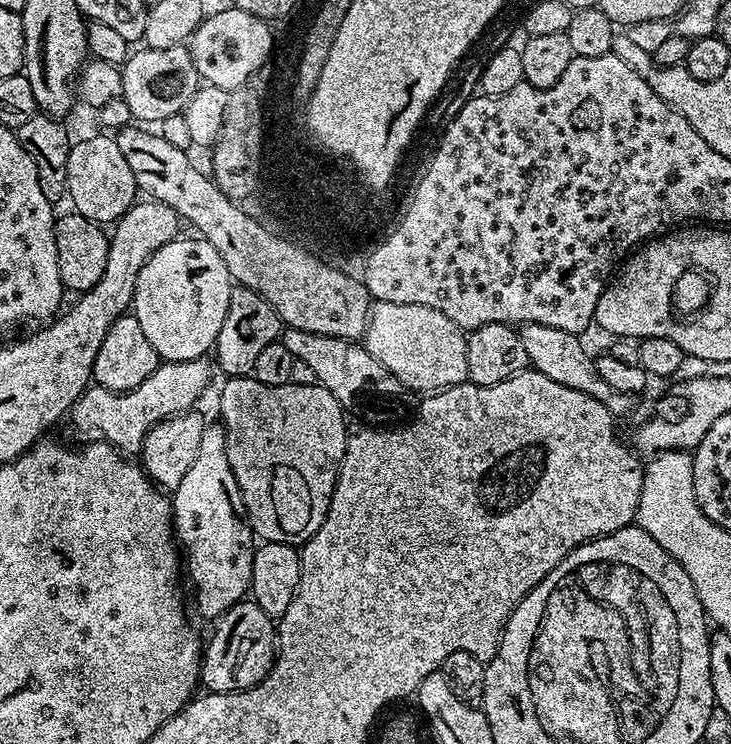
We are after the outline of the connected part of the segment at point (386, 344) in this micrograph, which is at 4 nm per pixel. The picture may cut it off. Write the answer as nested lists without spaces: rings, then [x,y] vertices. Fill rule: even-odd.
[[[375,301],[368,314],[368,328],[364,331],[362,344],[370,355],[378,360],[392,375],[396,375],[405,389],[432,394],[442,388],[463,384],[468,380],[468,342],[465,333],[446,314],[430,306],[414,306],[398,302]]]

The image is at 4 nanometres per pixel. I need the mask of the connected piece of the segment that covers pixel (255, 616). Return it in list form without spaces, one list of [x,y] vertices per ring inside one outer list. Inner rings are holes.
[[[245,598],[215,621],[216,629],[202,648],[200,684],[208,692],[244,692],[268,677],[278,651],[278,628],[256,601]]]

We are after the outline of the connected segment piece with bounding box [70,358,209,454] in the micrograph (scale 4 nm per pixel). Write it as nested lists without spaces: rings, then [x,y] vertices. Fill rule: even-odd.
[[[204,358],[161,363],[142,386],[129,392],[111,392],[99,386],[89,386],[70,409],[72,424],[80,432],[93,433],[96,435],[93,437],[116,445],[125,454],[139,453],[146,434],[159,420],[197,407],[196,399],[208,388],[207,363],[209,361]]]

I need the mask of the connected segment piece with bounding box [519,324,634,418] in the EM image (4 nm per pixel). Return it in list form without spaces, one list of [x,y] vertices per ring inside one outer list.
[[[526,324],[519,329],[522,346],[526,349],[528,363],[533,369],[562,386],[570,386],[570,390],[582,390],[582,394],[590,394],[590,398],[598,398],[602,406],[612,411],[613,417],[621,418],[628,412],[628,407],[634,404],[633,397],[618,394],[618,390],[610,390],[602,374],[598,374],[593,353],[584,349],[581,337],[574,332],[558,330],[557,327],[542,326],[541,324]]]

